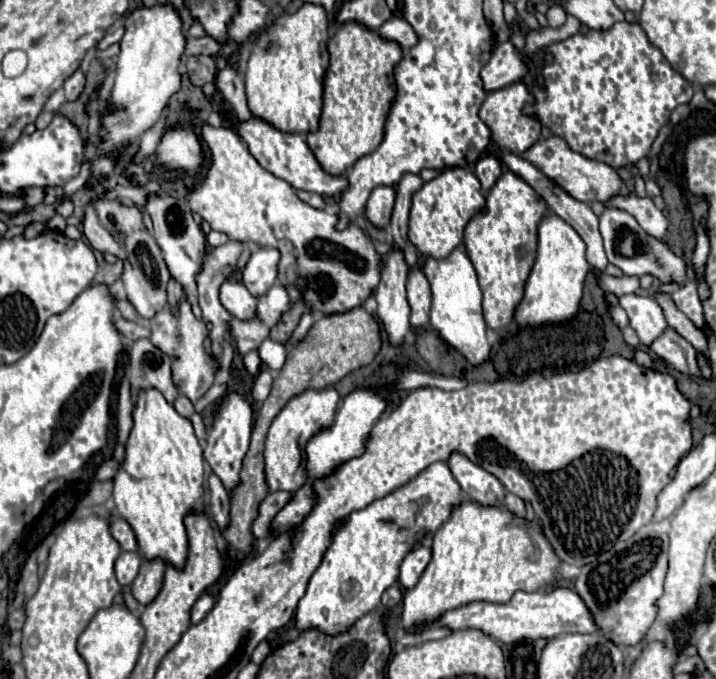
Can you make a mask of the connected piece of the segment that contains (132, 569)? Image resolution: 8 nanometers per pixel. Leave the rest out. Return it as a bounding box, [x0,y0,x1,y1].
[114,551,142,587]

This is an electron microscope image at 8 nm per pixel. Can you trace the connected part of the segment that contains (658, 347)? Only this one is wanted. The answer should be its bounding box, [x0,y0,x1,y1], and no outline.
[650,329,700,375]

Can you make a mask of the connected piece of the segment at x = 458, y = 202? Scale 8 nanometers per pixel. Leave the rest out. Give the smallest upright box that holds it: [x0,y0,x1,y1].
[408,167,484,259]

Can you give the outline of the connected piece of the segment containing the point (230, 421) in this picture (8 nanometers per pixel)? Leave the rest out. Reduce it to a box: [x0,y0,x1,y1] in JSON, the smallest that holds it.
[204,391,254,493]

